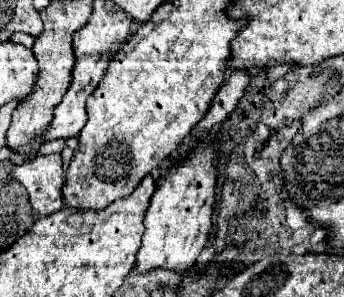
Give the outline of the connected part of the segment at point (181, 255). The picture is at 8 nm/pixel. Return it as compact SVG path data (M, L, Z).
M210 141L192 151L192 159L186 159L176 167L176 171L168 171L164 179L160 179L160 187L156 187L150 207L144 219L144 237L142 245L136 253L136 271L150 273L154 269L168 269L178 275L190 271L212 229L212 211L214 211L214 187L216 187L216 145Z

